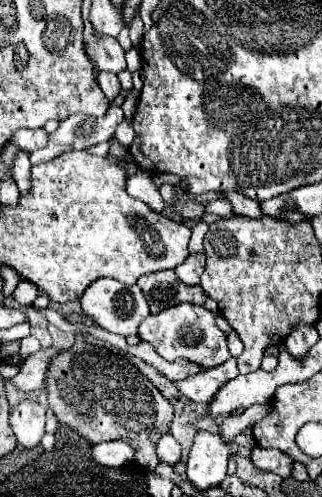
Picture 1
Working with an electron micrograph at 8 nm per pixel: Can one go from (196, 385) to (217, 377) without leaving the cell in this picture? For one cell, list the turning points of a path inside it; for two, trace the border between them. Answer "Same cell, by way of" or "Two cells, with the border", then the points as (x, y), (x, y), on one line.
Same cell, by way of (209, 374)

